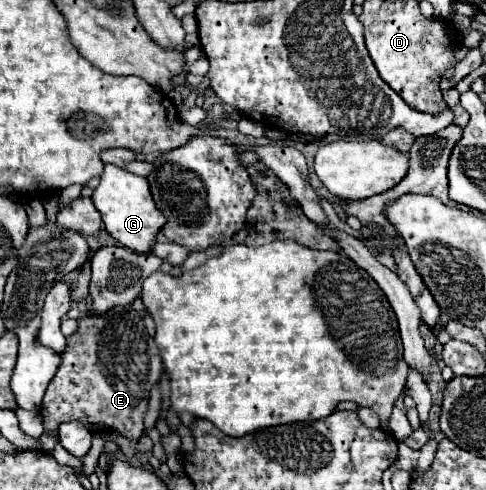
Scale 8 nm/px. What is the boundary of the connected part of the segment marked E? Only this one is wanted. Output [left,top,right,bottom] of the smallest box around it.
[40,298,164,444]

